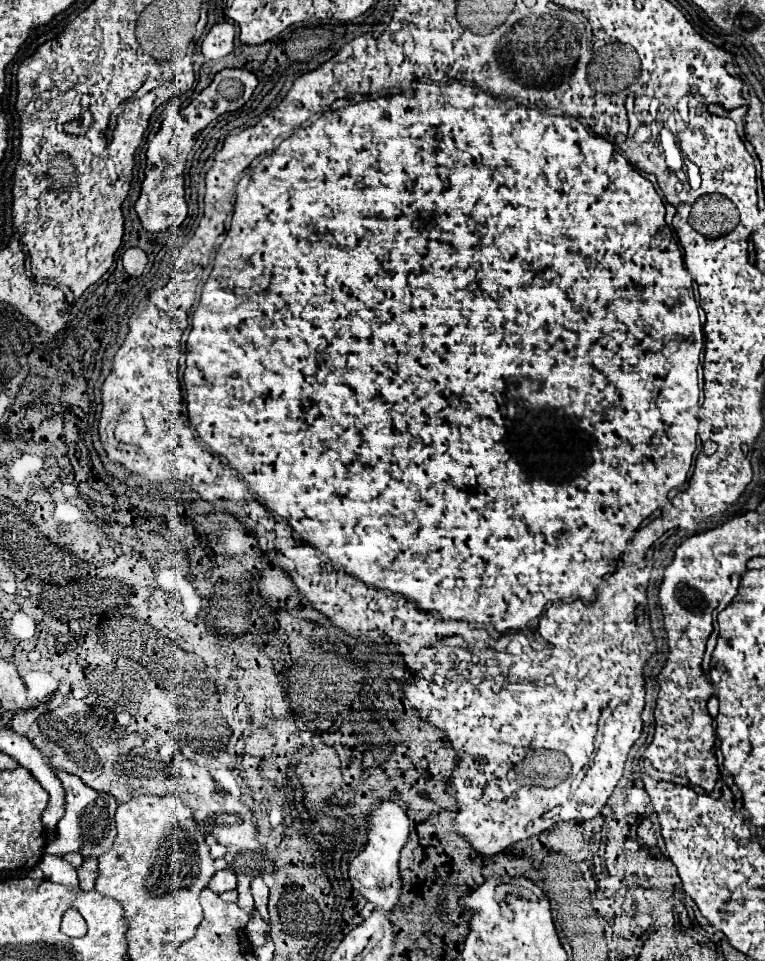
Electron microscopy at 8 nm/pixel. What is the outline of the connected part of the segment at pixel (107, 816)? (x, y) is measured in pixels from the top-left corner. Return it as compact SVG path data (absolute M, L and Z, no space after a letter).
M60 770L54 772L62 780L62 786L66 788L66 814L58 822L56 838L44 844L42 854L60 856L68 852L80 852L84 858L100 858L100 854L112 848L116 838L116 824L114 824L114 812L118 806L116 800L110 794L102 794L88 788L86 784L82 784L78 776Z

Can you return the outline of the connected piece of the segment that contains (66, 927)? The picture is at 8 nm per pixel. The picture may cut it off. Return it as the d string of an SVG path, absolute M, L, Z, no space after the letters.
M70 908L70 912L62 916L62 932L68 936L84 936L86 922L80 912L76 912L76 908Z

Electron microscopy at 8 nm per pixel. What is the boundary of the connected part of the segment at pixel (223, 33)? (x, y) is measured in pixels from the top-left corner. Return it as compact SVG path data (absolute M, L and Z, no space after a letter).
M230 22L214 24L202 42L204 58L214 60L214 58L222 58L222 56L230 54L234 48L234 36L236 36L234 24L230 24Z

